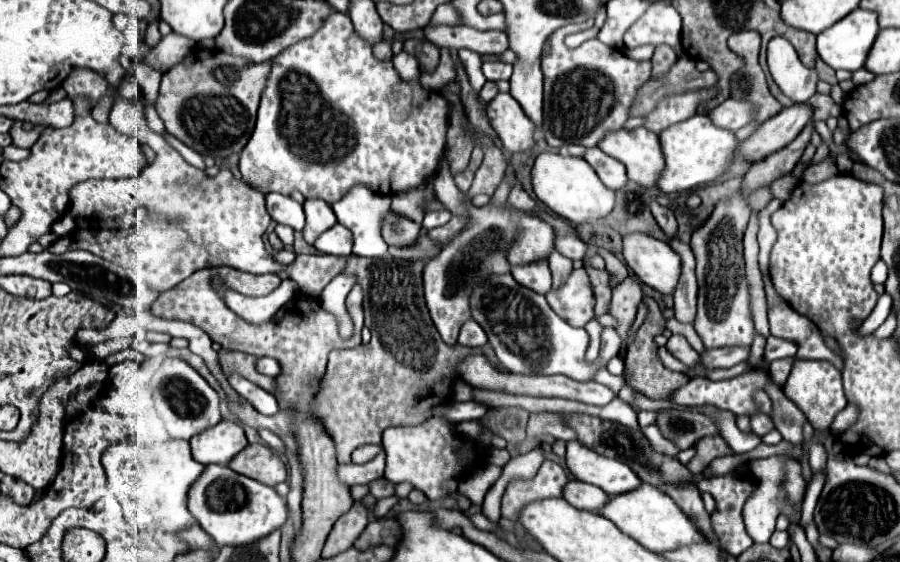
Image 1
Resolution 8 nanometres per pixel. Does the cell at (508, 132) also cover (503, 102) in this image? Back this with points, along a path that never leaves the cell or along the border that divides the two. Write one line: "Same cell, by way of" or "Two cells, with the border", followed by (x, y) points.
Same cell, by way of (508, 111)

